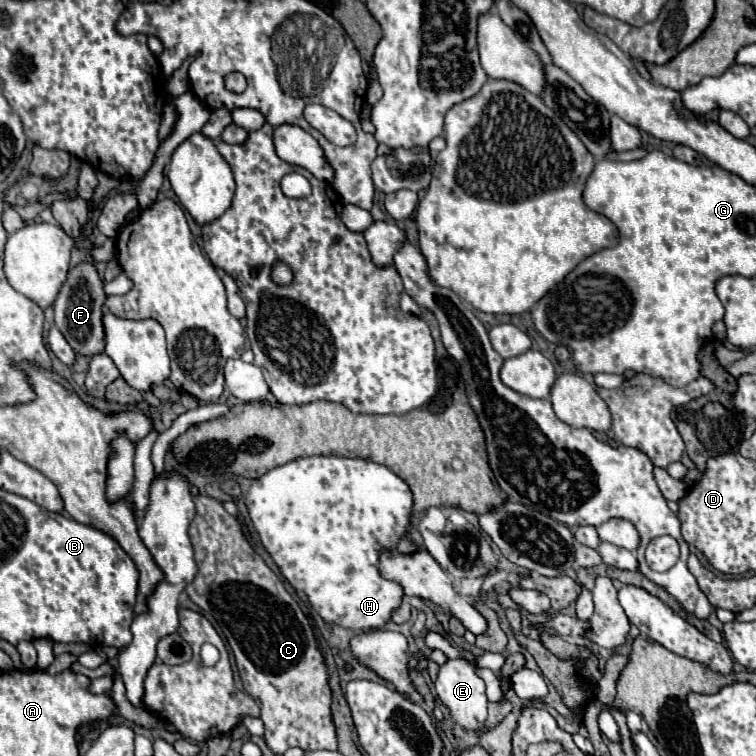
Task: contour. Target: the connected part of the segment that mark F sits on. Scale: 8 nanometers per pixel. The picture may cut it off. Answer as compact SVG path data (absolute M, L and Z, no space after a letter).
M78 263L68 271L68 279L54 301L54 319L56 327L62 331L62 335L78 355L98 355L104 351L102 311L106 297L108 295L104 291L104 281L98 275L94 263Z

